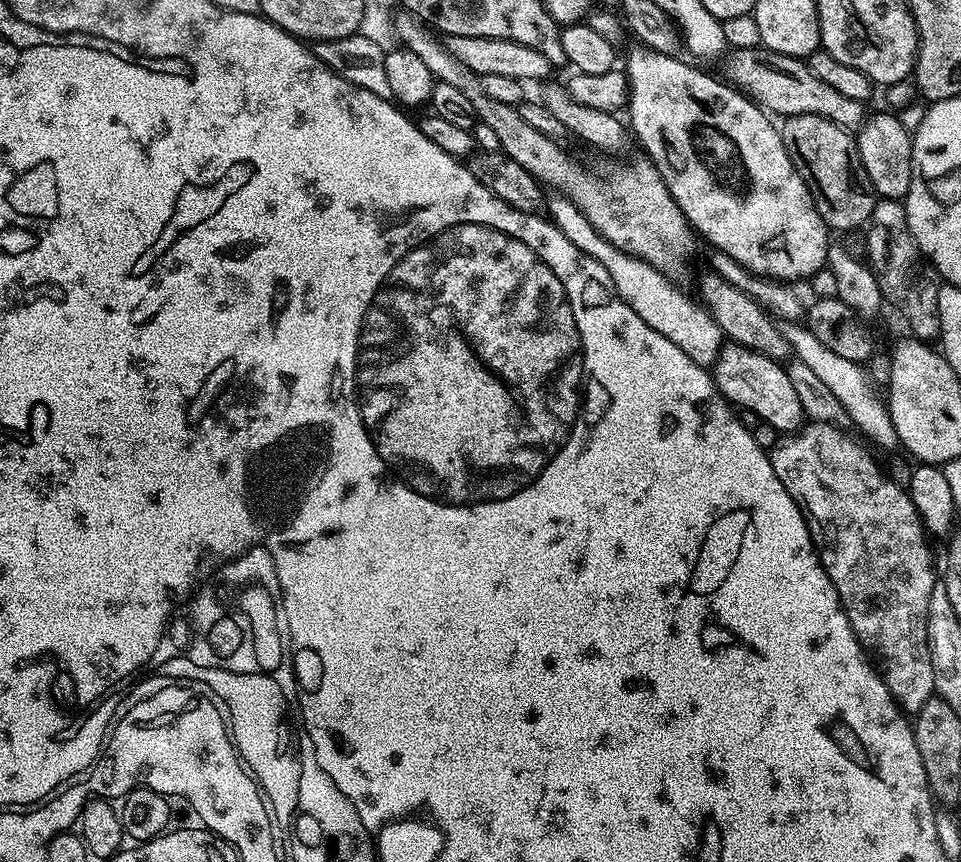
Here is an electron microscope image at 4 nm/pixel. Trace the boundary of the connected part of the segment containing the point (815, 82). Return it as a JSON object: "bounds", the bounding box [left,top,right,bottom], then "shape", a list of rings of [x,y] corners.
{"bounds":[735,47,865,134],"shape":[[[763,47],[741,48],[735,56],[737,80],[735,83],[739,91],[743,92],[749,100],[759,104],[765,113],[777,112],[780,118],[814,114],[834,122],[839,128],[844,128],[853,134],[859,133],[864,127],[865,101],[846,98],[846,94],[834,90],[834,86],[826,86],[826,82],[822,82],[808,69],[803,59],[783,56],[777,52],[767,51]]]}

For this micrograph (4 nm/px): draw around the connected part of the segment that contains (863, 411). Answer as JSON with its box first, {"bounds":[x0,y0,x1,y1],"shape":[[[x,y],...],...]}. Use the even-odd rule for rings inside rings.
{"bounds":[780,321,901,450],"shape":[[[781,321],[780,332],[791,346],[793,355],[801,364],[808,366],[828,389],[840,400],[846,412],[850,414],[852,426],[859,429],[870,441],[884,450],[897,450],[901,447],[898,432],[894,429],[893,418],[883,397],[878,396],[875,386],[857,361],[839,357],[834,350],[829,350],[809,327],[802,327],[795,321]]]}

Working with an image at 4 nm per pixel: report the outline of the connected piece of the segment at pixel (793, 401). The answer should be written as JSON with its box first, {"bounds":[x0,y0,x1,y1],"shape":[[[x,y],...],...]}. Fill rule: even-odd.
{"bounds":[714,342,806,434],"shape":[[[728,342],[720,349],[720,357],[714,366],[716,387],[729,404],[737,409],[749,408],[757,421],[768,423],[779,434],[801,431],[806,420],[802,403],[798,400],[789,373],[777,361],[751,352],[740,344]]]}

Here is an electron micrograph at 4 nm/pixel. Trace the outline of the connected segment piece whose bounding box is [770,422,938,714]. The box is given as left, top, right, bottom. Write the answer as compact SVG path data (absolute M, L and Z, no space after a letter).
M812 422L799 434L785 439L788 441L784 440L771 453L770 459L774 466L774 474L778 474L778 482L782 482L782 486L786 486L788 498L804 511L804 521L808 524L816 553L820 555L820 561L830 582L834 582L834 590L838 590L838 598L842 602L846 618L850 618L850 626L854 630L854 634L860 639L862 647L875 657L878 664L878 659L880 659L879 667L882 669L884 685L890 690L890 694L895 698L897 704L905 713L914 714L918 710L922 710L924 703L935 693L930 646L927 645L927 608L930 606L931 590L938 581L938 572L932 569L932 552L928 549L930 540L907 491L901 485L899 488L890 477L884 476L879 466L872 461L871 456L860 446L859 442L851 440L847 435L849 435L847 431L836 428L834 425Z

